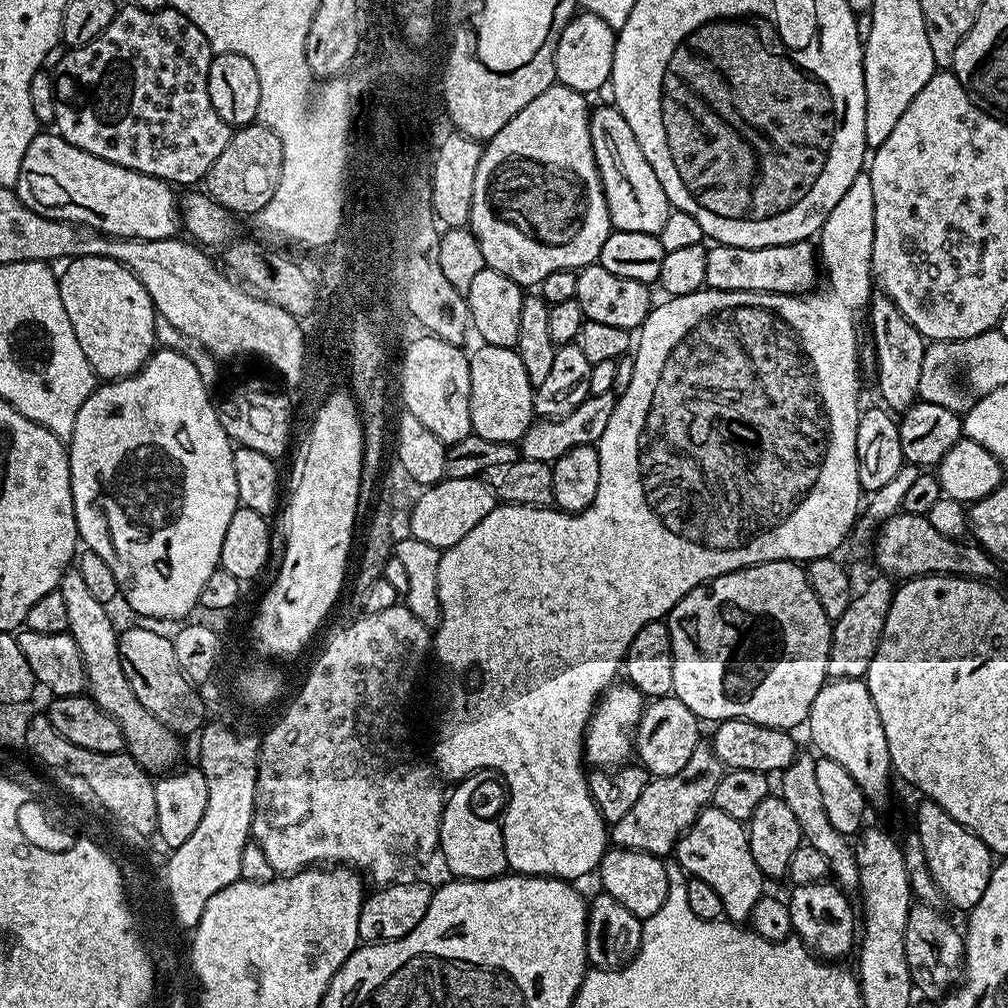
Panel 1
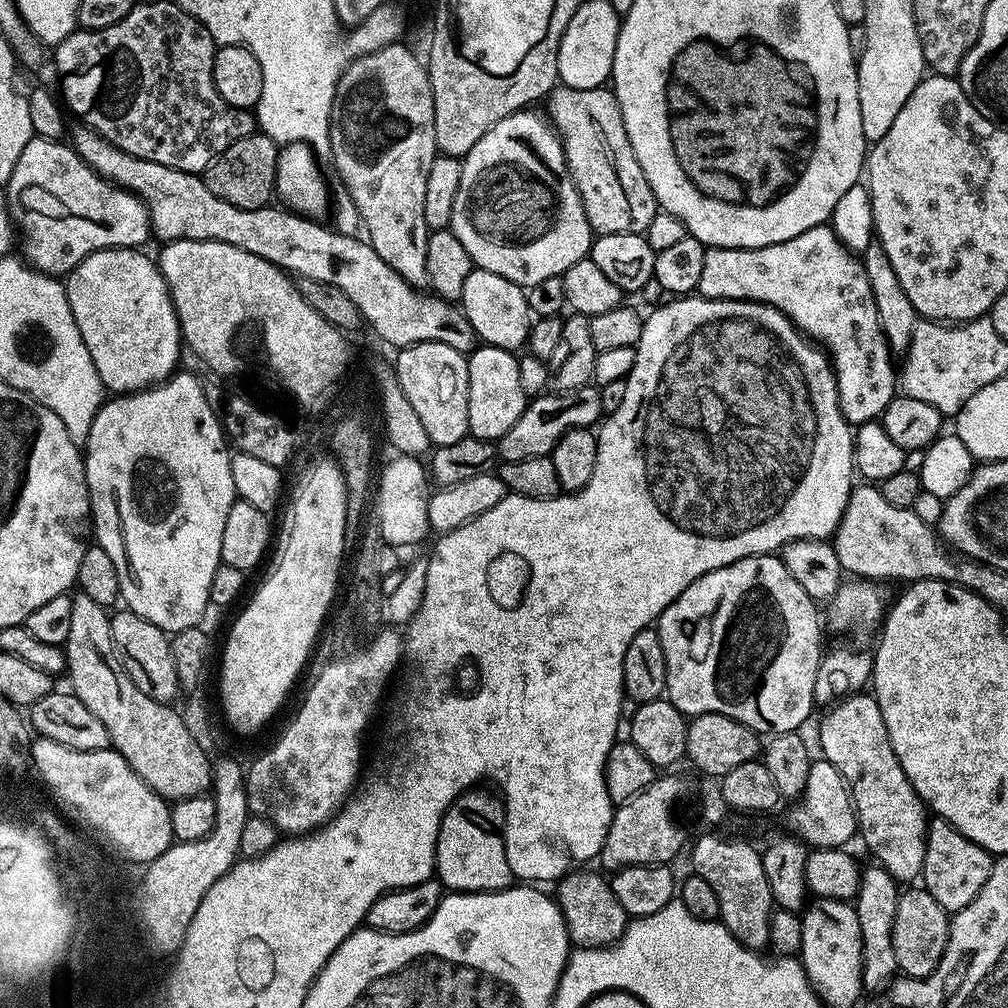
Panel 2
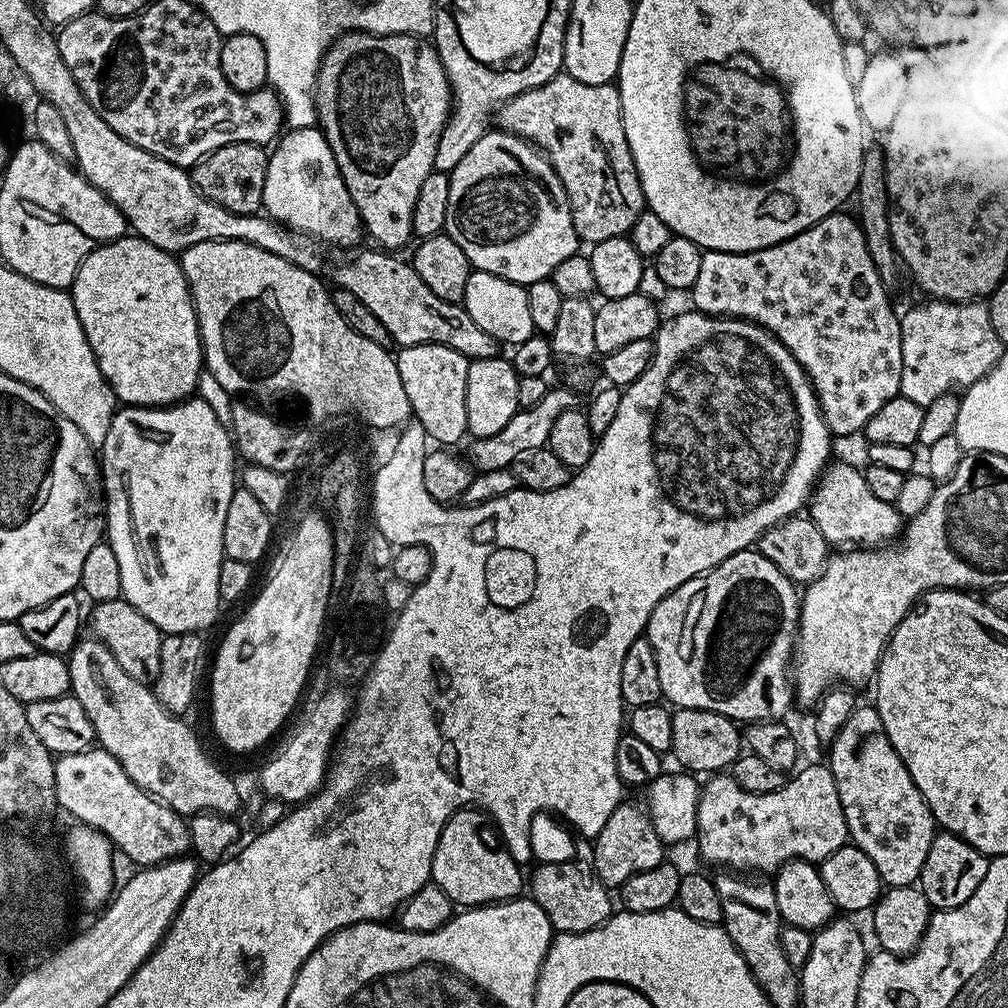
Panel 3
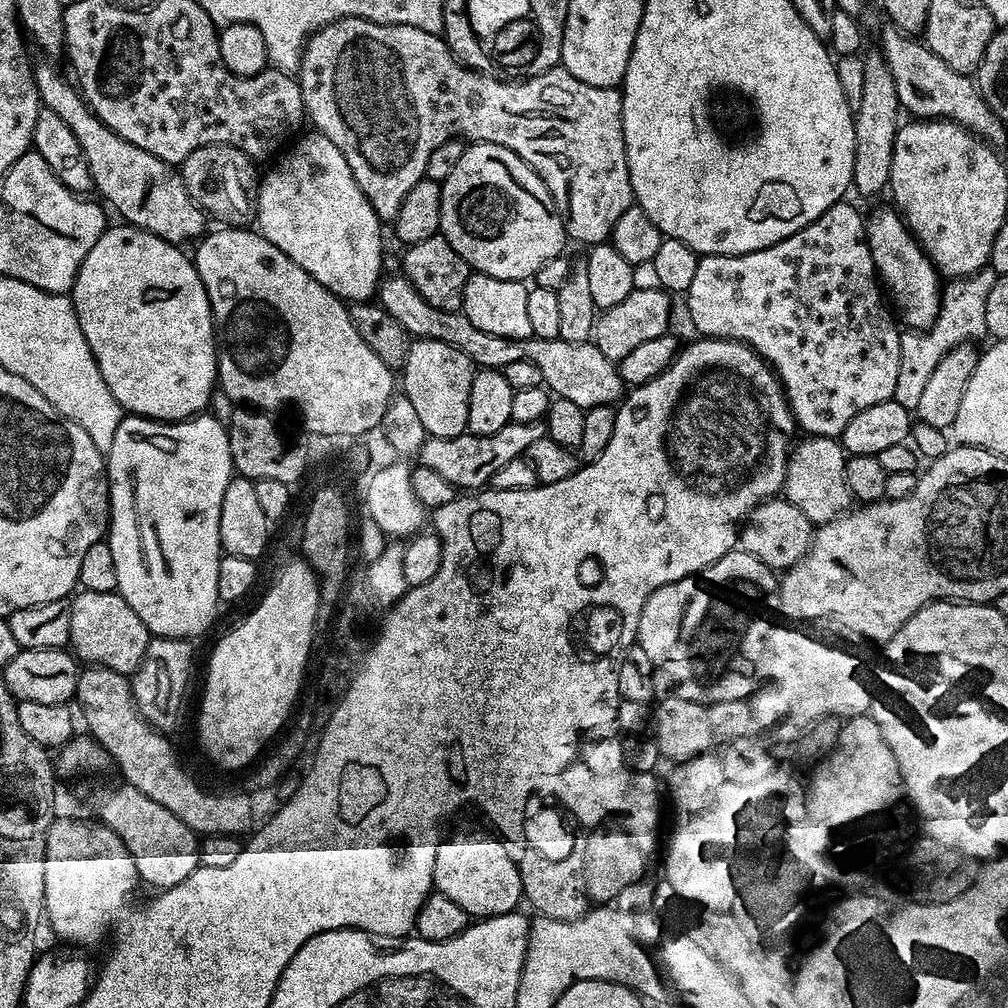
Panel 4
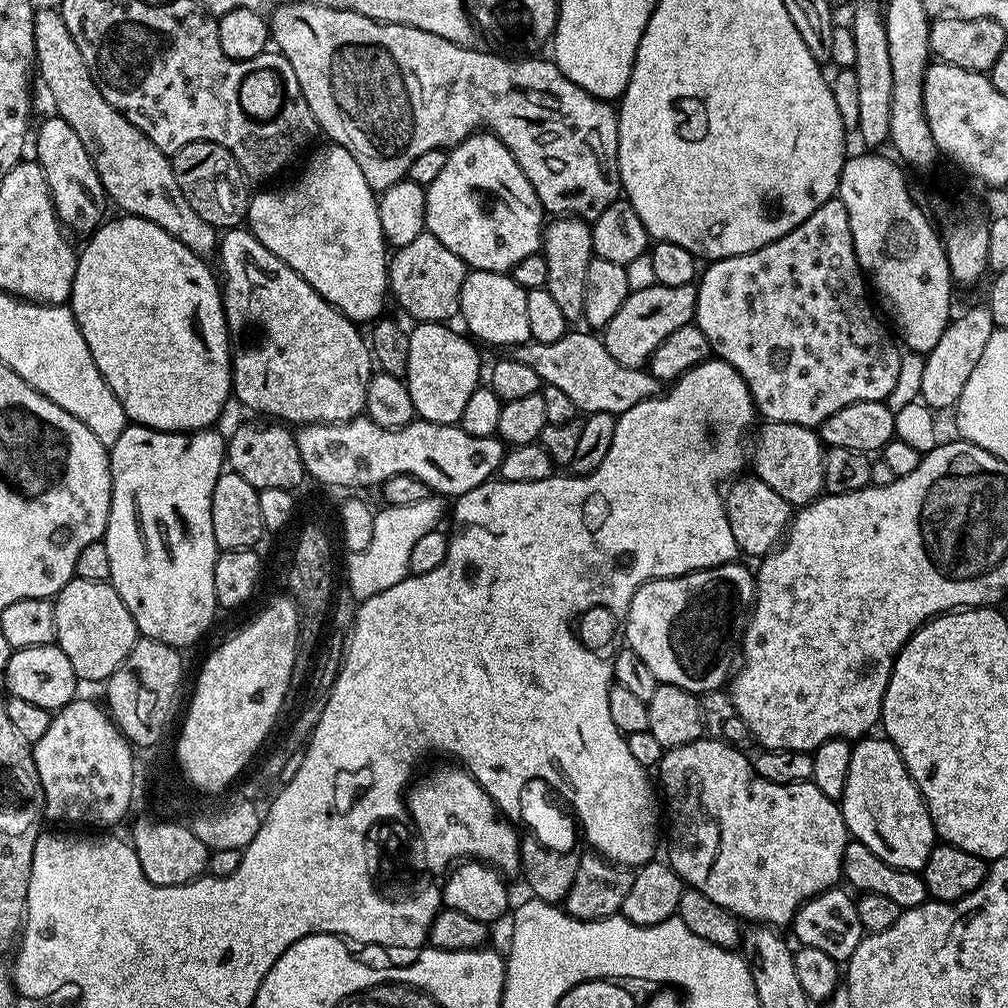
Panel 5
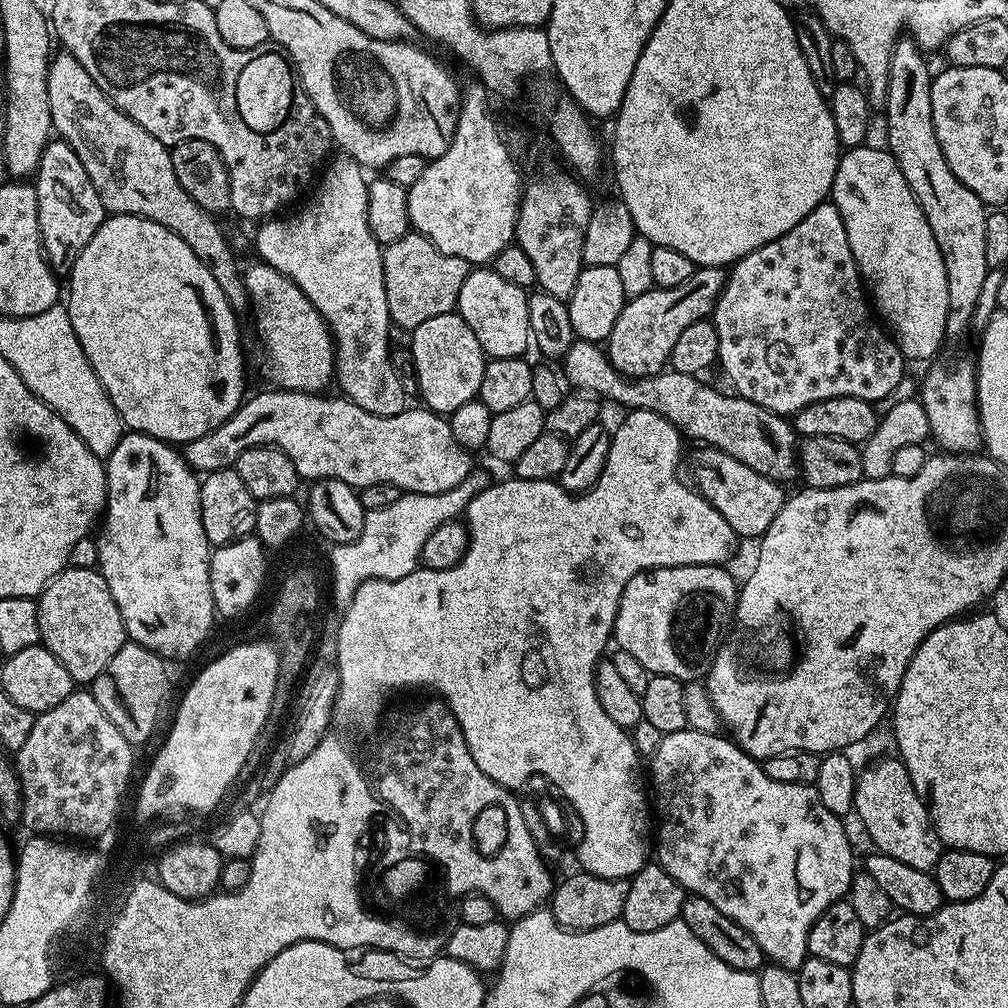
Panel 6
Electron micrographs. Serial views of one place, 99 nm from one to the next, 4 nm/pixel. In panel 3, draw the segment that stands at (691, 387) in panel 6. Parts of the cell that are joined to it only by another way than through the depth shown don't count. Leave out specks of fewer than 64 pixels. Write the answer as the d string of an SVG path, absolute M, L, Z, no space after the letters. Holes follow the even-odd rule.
M388 250L375 251L357 251L352 254L357 254L357 256L352 256L349 260L338 261L334 284L336 288L350 290L350 294L355 294L374 313L378 322L382 322L382 326L386 326L386 334L390 334L393 345L400 348L409 348L419 344L450 346L450 350L458 350L458 354L465 356L469 362L490 358L501 351L500 341L494 339L490 334L486 334L486 330L482 330L482 326L478 326L478 322L474 322L474 318L470 318L463 303L455 304L446 302L446 298L438 298L438 294L434 294L434 290L430 290L430 286L426 286L426 282L422 282L422 278L418 278L418 270L414 270L414 266L407 259L399 260L396 257L399 255ZM829 463L810 497L810 519L830 546L863 546L865 549L887 545L902 531L902 519L895 503L887 504L866 486L863 471L852 464Z

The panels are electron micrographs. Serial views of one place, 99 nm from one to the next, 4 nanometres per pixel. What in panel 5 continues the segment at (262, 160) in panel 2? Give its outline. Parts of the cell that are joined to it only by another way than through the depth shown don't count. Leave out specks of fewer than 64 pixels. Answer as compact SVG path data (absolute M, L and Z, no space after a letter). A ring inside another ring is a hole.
M205 140L190 142L174 153L171 161L174 178L178 178L178 190L182 190L186 202L194 206L198 218L210 222L210 226L218 230L238 228L245 223L250 199L249 181L226 146Z

